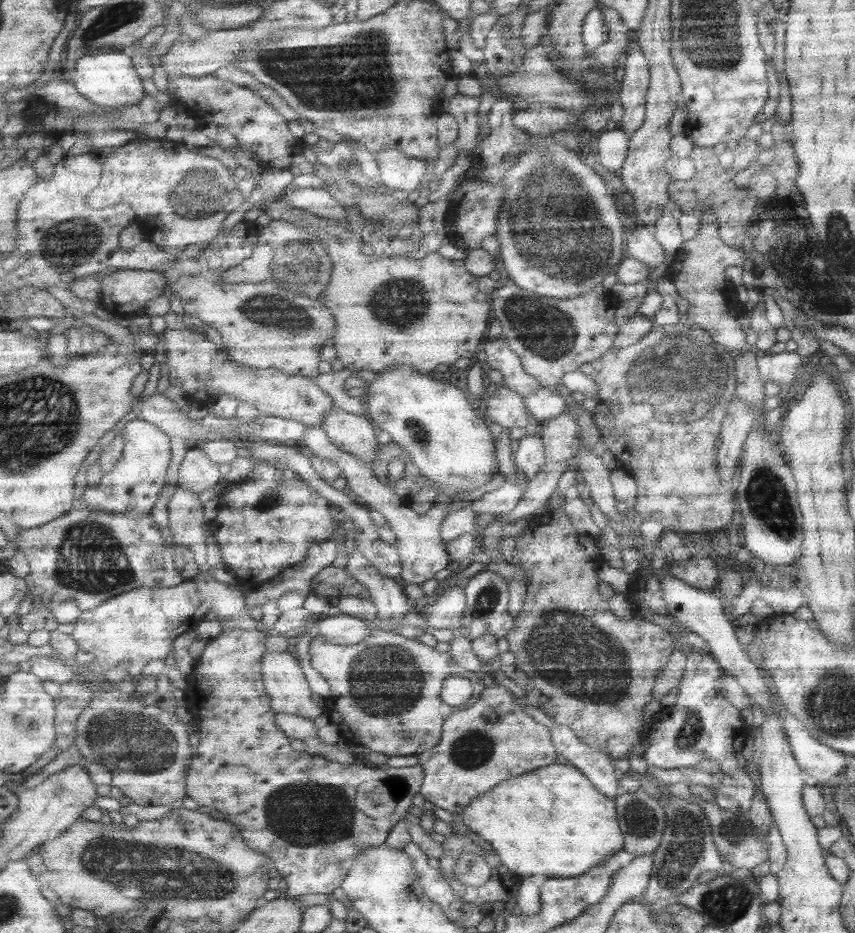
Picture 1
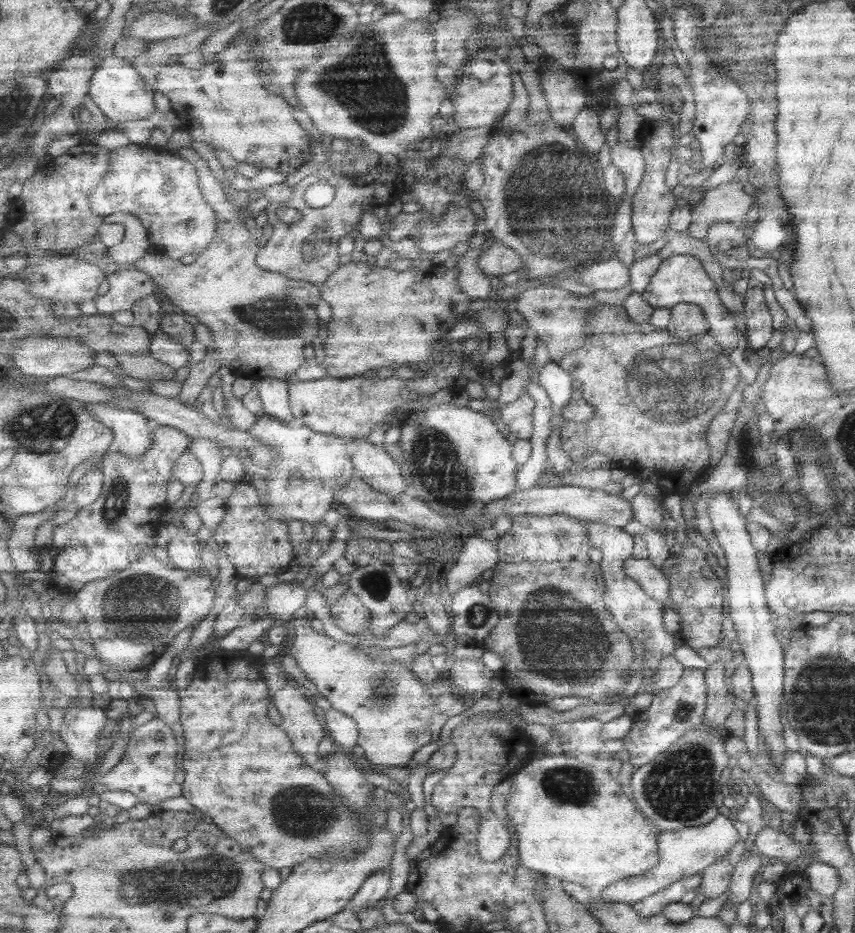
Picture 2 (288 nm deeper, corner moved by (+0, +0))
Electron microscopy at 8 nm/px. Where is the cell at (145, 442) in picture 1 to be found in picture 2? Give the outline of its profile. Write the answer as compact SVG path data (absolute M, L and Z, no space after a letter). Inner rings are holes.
M85 404L91 416L115 432L115 444L111 450L121 452L127 458L141 458L151 452L155 424L141 412L121 408L113 404Z

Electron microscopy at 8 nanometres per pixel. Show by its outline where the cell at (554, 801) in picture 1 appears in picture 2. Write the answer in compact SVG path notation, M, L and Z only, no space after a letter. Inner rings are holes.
M547 754L539 760L531 760L515 778L513 792L507 802L509 820L517 826L517 846L521 860L527 868L549 876L559 878L561 882L581 884L595 892L635 876L645 876L653 872L659 862L659 828L647 822L649 818L643 810L631 800L617 778L611 776L609 768L597 770L577 758L565 754Z

